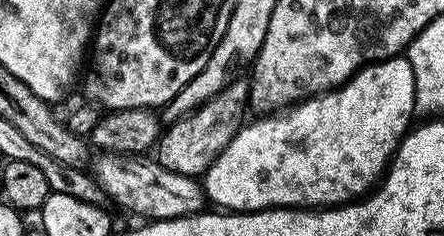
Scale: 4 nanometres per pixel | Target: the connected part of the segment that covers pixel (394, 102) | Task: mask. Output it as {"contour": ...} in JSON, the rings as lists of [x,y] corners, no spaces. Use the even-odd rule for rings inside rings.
{"contour":[[[397,55],[366,65],[345,84],[305,99],[275,119],[256,119],[260,121],[245,124],[203,174],[205,194],[211,204],[216,204],[213,206],[224,211],[339,207],[355,202],[385,176],[404,134],[409,132],[408,120],[415,109],[416,88],[407,56]]]}

